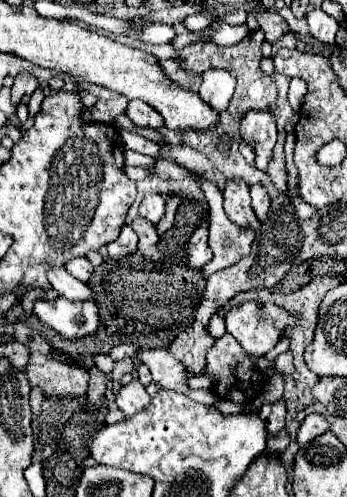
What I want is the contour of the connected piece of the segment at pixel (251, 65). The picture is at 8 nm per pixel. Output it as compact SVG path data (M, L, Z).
M259 29L259 31L251 31L245 39L241 39L239 43L235 43L231 47L219 47L219 45L213 45L213 43L193 43L193 45L187 45L187 47L181 49L179 59L181 59L183 67L187 67L187 71L197 73L197 75L201 75L209 67L227 69L237 79L237 89L235 89L235 95L229 103L229 113L231 113L233 119L239 119L249 109L259 109L259 111L269 109L275 103L275 97L277 97L275 81L259 69L263 39L265 39L263 31Z

